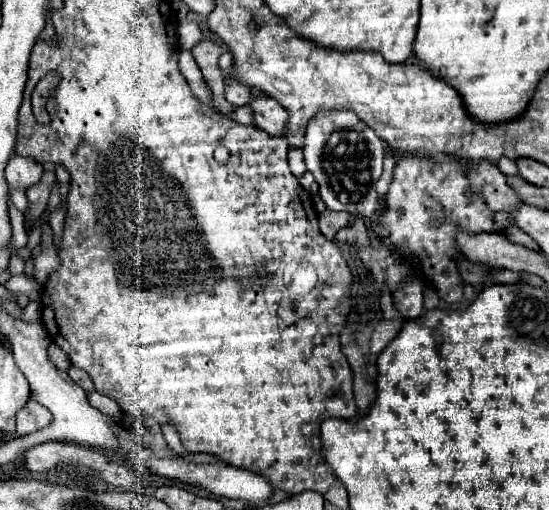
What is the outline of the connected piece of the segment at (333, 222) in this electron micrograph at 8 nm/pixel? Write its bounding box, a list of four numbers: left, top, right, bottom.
[318,210,350,241]

